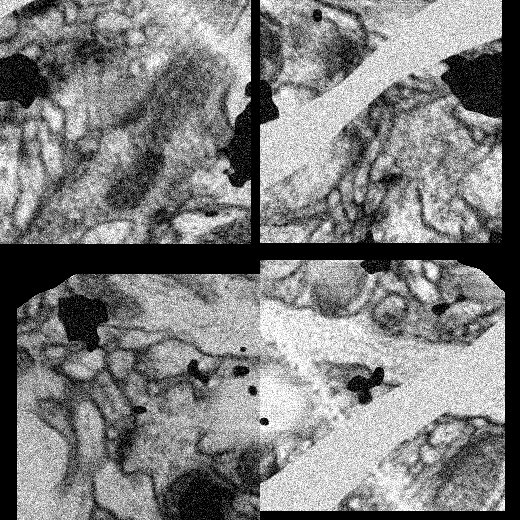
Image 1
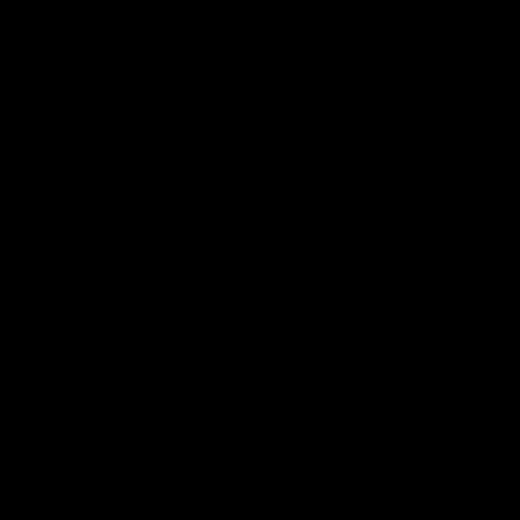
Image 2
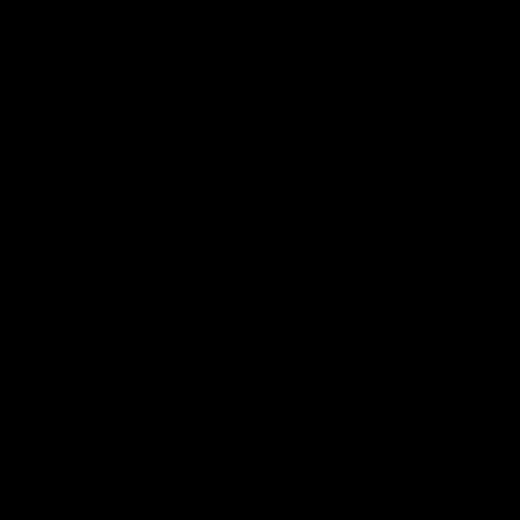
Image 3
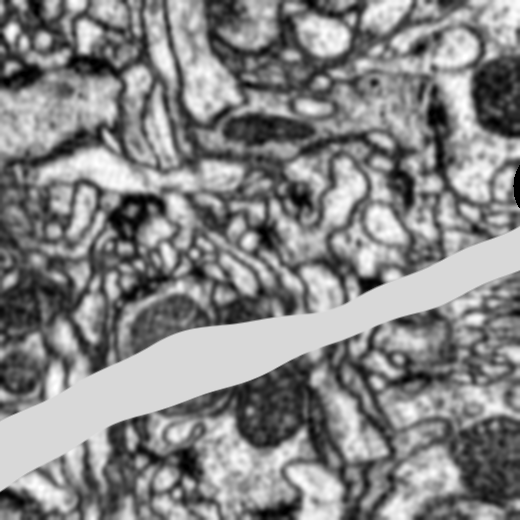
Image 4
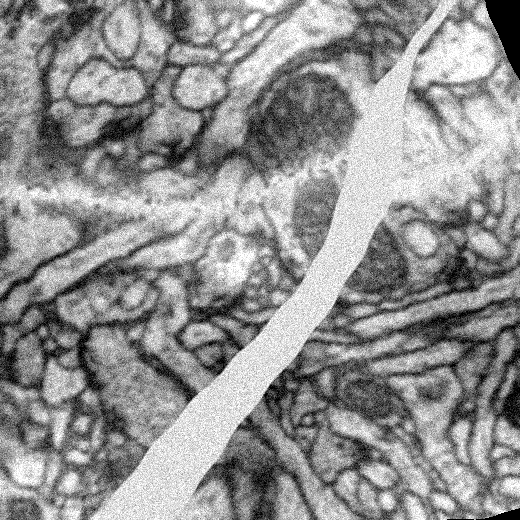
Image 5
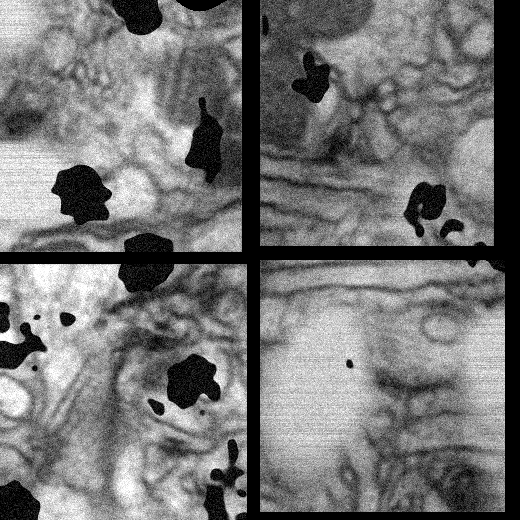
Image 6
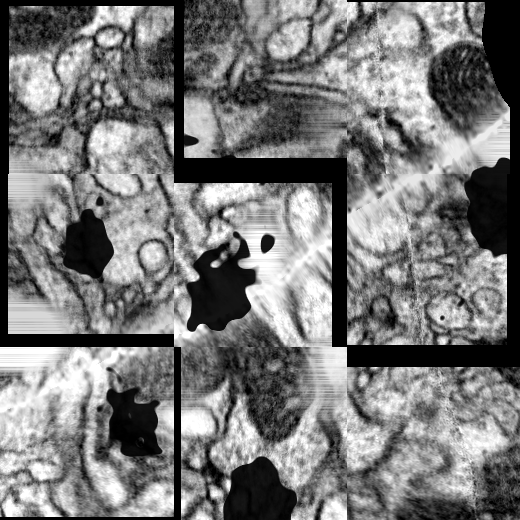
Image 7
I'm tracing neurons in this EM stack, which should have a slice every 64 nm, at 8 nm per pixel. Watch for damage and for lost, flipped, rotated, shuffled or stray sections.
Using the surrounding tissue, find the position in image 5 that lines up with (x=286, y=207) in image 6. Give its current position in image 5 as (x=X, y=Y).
(x=434, y=346)

